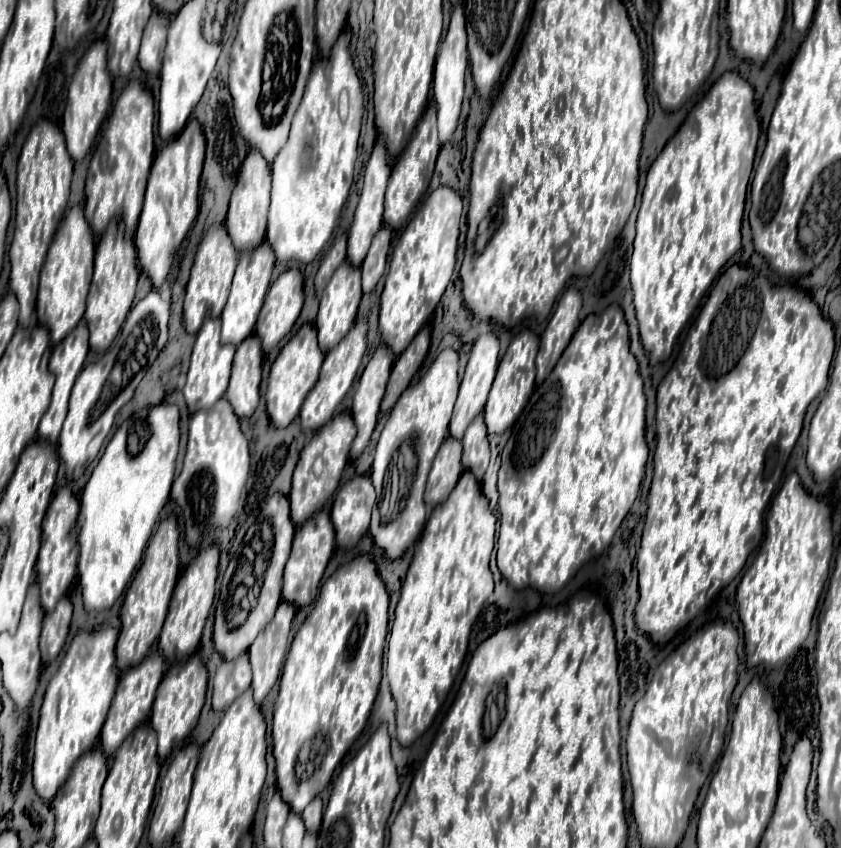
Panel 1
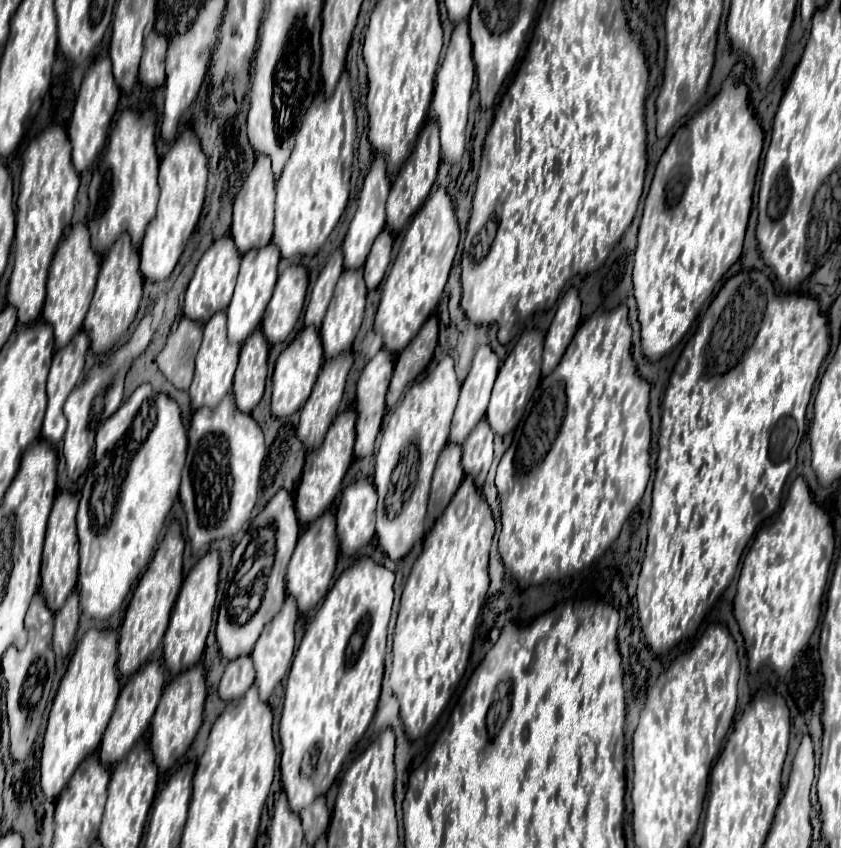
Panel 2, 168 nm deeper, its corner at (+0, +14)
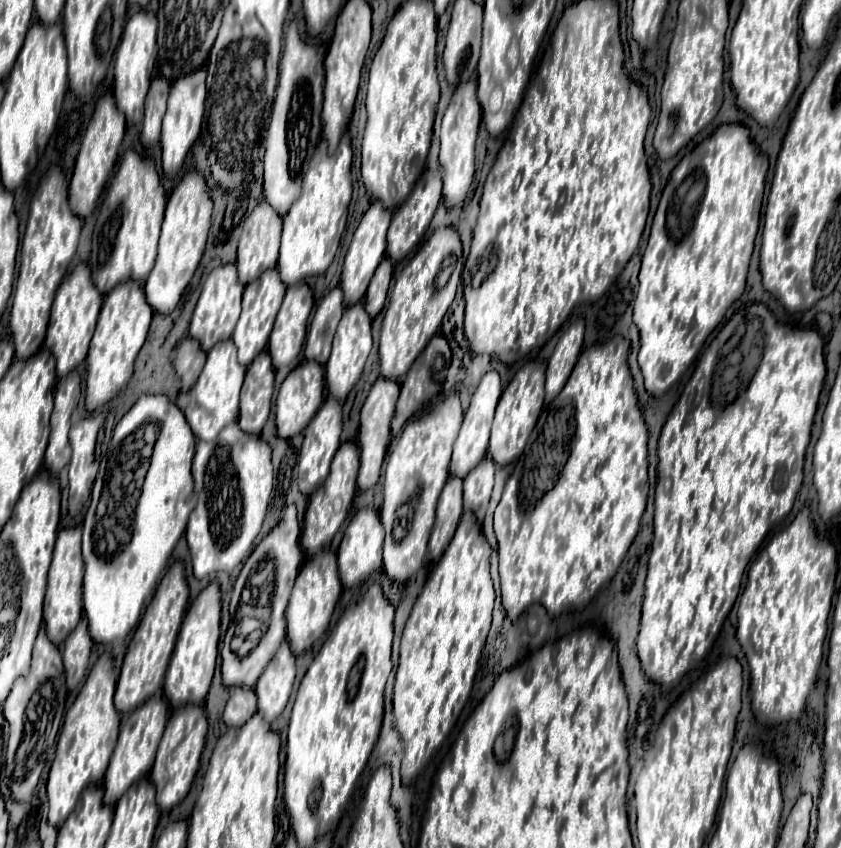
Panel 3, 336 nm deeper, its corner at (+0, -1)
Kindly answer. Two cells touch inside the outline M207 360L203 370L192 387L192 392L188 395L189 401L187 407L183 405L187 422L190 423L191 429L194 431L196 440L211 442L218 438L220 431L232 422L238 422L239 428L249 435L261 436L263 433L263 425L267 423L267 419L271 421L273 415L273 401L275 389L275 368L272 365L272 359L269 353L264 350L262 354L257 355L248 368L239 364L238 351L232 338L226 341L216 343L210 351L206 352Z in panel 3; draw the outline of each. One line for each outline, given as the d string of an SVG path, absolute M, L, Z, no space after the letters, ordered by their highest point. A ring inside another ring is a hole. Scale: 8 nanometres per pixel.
M232 338L216 343L206 355L205 366L188 395L188 399L193 401L189 401L187 407L183 405L183 410L196 440L211 442L218 438L225 426L239 418L240 393L247 368L239 364L237 347Z
M264 350L247 368L240 393L239 428L249 435L261 436L263 425L273 415L275 368Z

